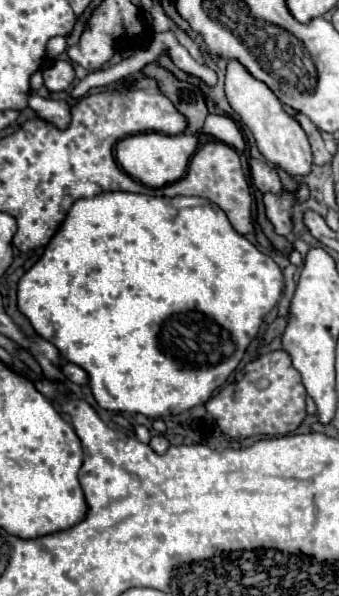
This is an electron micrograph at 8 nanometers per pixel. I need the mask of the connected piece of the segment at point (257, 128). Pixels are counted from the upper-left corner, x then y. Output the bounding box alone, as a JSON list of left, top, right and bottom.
[226,58,312,176]

